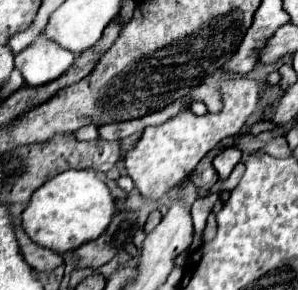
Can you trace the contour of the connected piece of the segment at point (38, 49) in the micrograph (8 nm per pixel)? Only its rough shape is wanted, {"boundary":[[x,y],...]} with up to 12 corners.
{"boundary":[[44,35],[16,55],[30,87],[62,77],[72,63]]}

